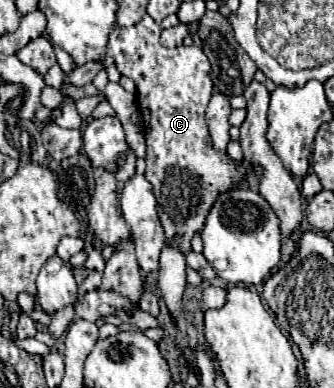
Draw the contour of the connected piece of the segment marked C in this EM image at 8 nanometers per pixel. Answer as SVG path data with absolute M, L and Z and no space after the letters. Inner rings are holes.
M145 16L141 22L137 22L131 28L121 28L121 26L113 28L109 34L107 54L111 54L111 60L119 66L121 74L131 78L137 86L137 106L143 114L143 132L147 140L145 178L153 184L155 196L159 200L159 218L167 242L175 244L177 248L183 248L183 254L187 254L191 250L193 234L203 230L207 212L211 210L215 196L245 180L245 170L241 168L241 164L231 160L227 154L219 154L211 146L211 138L205 122L205 108L213 94L209 60L203 54L203 50L197 46L183 46L181 50L169 50L161 46L159 24L151 16Z

